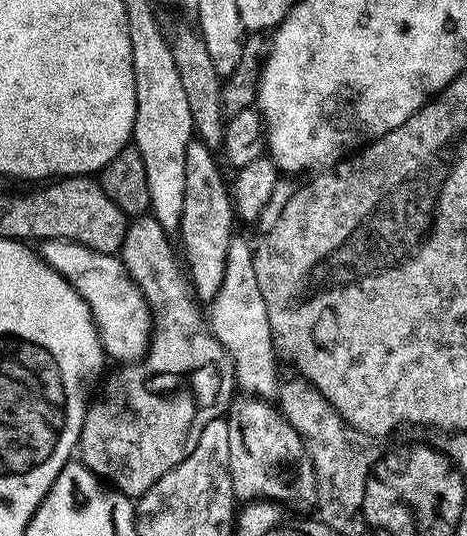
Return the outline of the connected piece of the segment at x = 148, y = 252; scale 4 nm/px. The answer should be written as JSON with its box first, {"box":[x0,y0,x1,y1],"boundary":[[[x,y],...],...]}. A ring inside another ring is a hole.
{"box":[80,213,235,497],"boundary":[[[149,213],[136,216],[126,226],[119,258],[125,266],[125,272],[137,282],[137,288],[149,306],[149,314],[153,319],[149,349],[143,358],[118,366],[118,371],[109,380],[104,380],[106,383],[101,396],[85,408],[81,430],[80,462],[92,475],[130,497],[145,495],[147,489],[151,489],[151,485],[163,477],[163,473],[175,469],[175,465],[179,465],[179,461],[183,461],[191,449],[195,449],[199,433],[203,433],[203,425],[212,419],[222,418],[235,398],[231,357],[209,330],[202,304],[193,294],[193,285],[179,262],[174,240],[172,243],[169,239],[172,239],[170,232],[165,231]]]}

